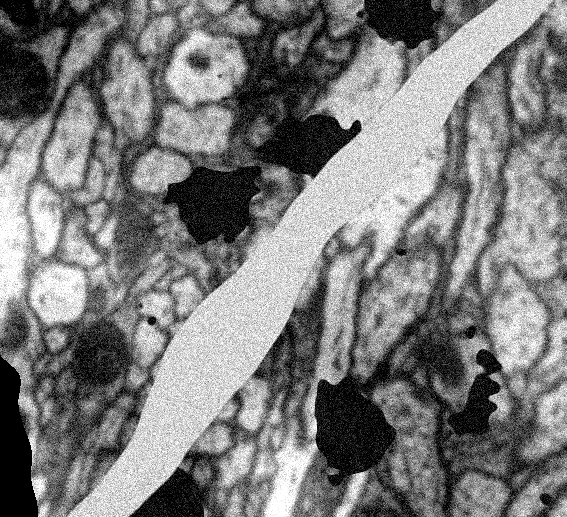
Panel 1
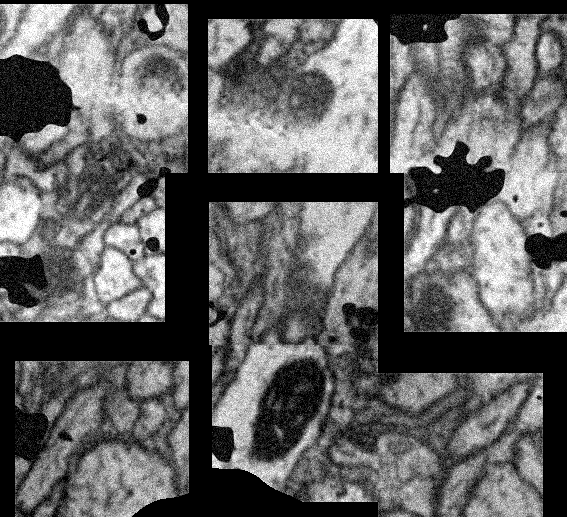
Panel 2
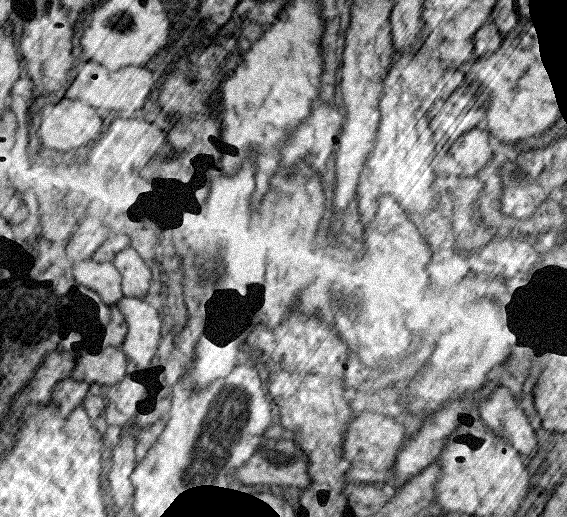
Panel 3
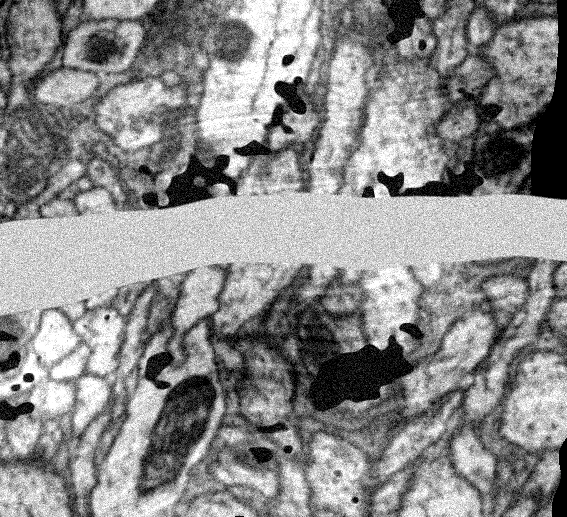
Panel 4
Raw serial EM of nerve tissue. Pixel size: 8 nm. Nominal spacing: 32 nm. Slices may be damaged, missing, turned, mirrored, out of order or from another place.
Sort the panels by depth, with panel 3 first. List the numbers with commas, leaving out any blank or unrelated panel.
3, 1, 4, 2

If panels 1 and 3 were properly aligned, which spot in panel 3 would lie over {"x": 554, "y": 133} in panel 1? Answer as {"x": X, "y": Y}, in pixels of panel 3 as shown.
{"x": 433, "y": 65}

